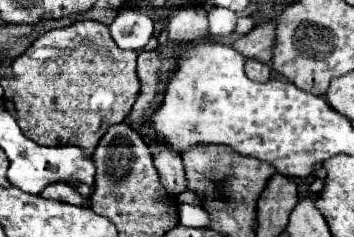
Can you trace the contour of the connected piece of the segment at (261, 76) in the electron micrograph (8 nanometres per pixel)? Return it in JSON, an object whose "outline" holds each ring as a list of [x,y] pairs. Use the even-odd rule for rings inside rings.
{"outline":[[[246,60],[246,76],[256,82],[264,82],[270,78],[270,68],[260,60]]]}

